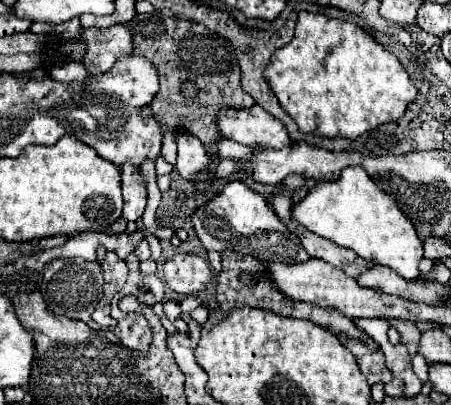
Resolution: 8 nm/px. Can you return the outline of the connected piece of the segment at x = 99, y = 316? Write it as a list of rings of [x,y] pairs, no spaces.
[[[100,301],[92,313],[92,319],[102,328],[115,327],[117,321],[110,316],[110,310],[111,305],[106,305],[106,302]]]

